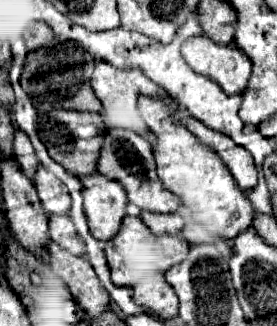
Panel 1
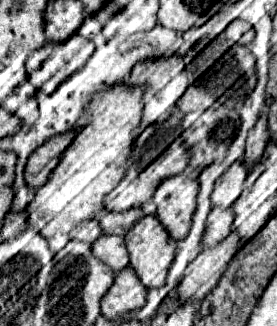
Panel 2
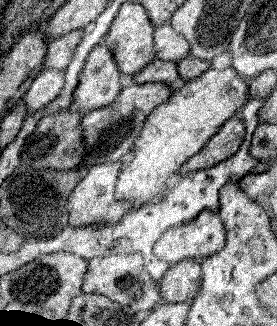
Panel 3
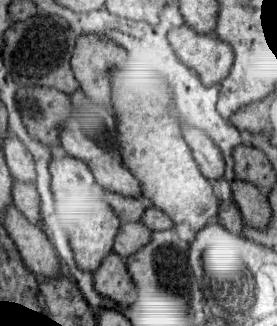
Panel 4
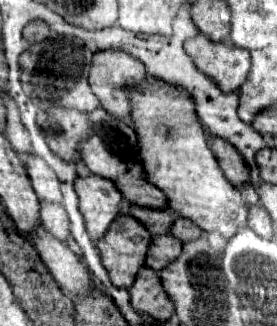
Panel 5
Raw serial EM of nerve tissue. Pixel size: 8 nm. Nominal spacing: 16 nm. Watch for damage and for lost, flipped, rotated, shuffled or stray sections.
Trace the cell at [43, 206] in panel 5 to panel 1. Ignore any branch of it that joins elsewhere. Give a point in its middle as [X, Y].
[62, 231]

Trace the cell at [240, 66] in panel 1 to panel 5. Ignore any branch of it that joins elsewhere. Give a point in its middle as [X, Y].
[230, 66]

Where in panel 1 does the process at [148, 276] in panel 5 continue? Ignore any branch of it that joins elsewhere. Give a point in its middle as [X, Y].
[154, 292]

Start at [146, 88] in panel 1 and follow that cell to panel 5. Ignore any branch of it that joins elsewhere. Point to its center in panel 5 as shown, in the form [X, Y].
[110, 72]

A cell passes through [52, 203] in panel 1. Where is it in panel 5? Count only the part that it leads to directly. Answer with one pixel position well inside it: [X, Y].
[49, 188]

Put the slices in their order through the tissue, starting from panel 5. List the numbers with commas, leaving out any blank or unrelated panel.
5, 4, 2, 3, 1

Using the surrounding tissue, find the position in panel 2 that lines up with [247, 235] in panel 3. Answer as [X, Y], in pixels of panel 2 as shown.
[4, 75]

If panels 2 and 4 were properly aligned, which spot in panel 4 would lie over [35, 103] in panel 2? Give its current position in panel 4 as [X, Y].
[220, 97]

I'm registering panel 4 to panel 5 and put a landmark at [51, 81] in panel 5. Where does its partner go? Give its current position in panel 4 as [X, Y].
[33, 59]

